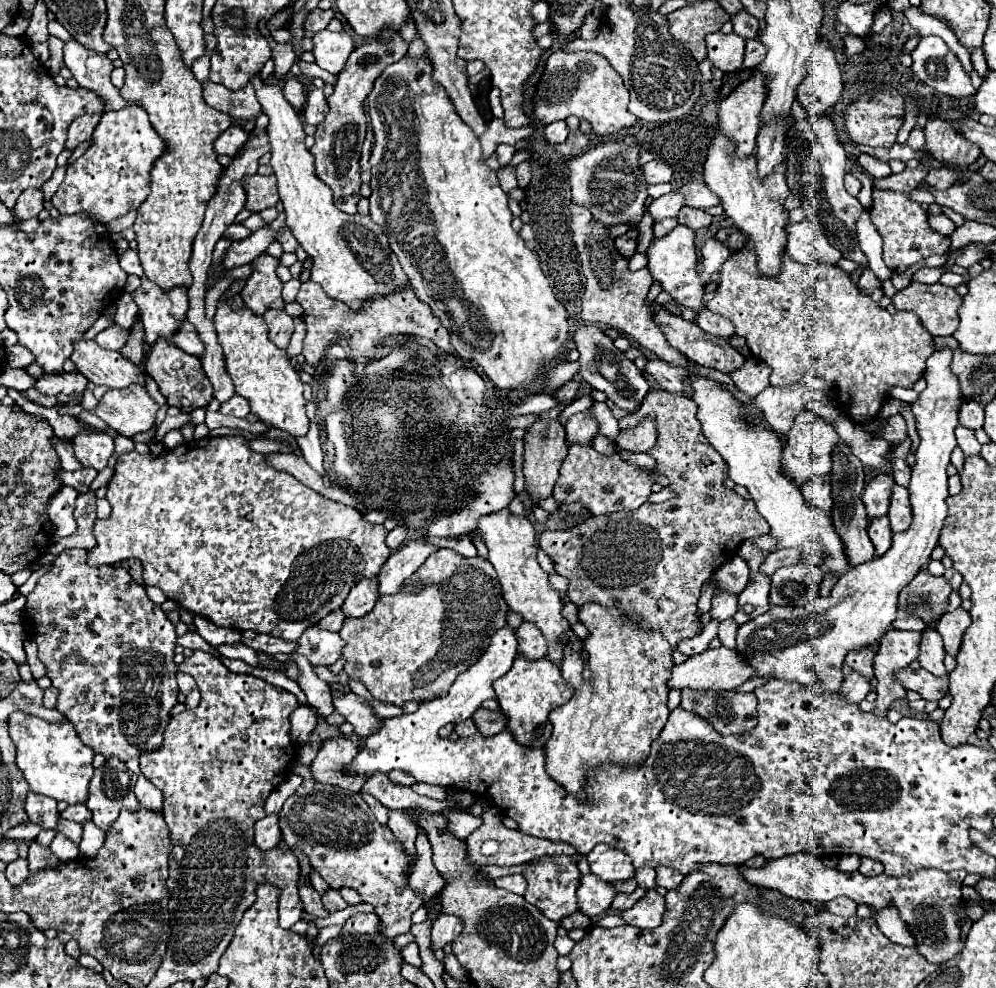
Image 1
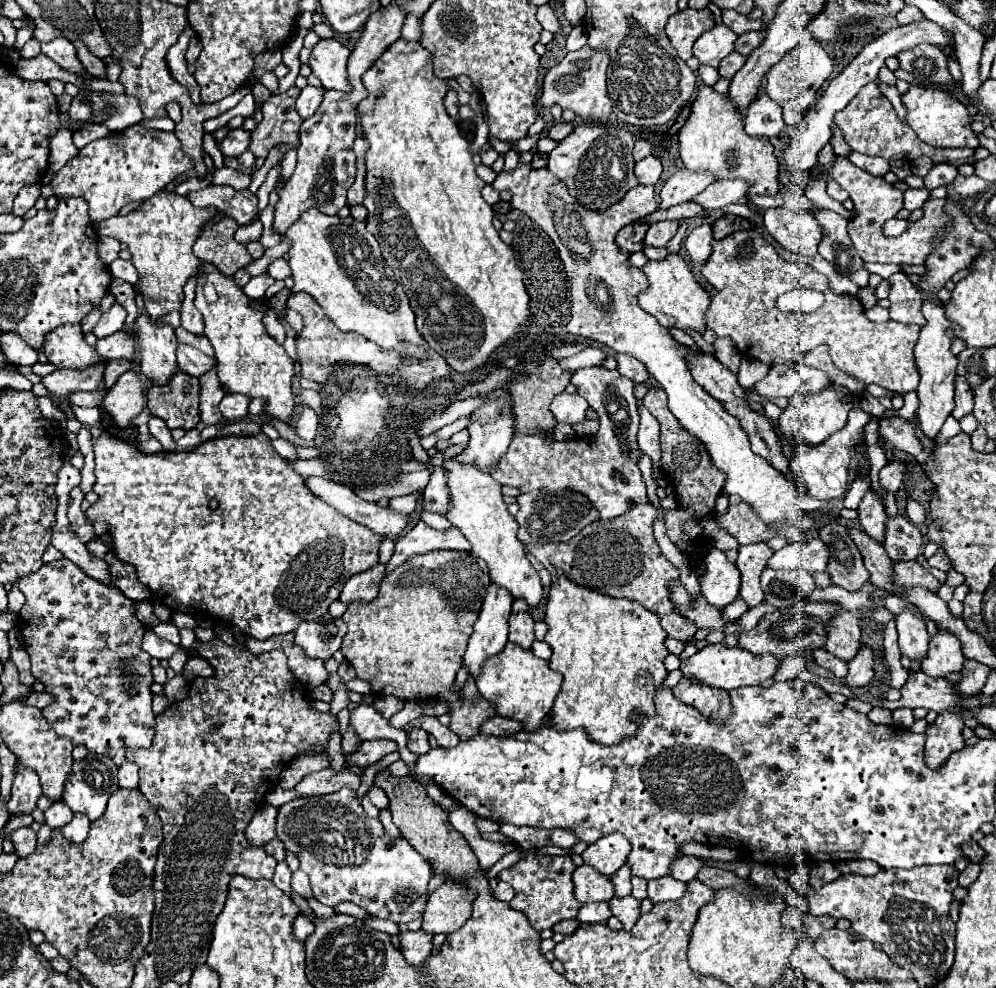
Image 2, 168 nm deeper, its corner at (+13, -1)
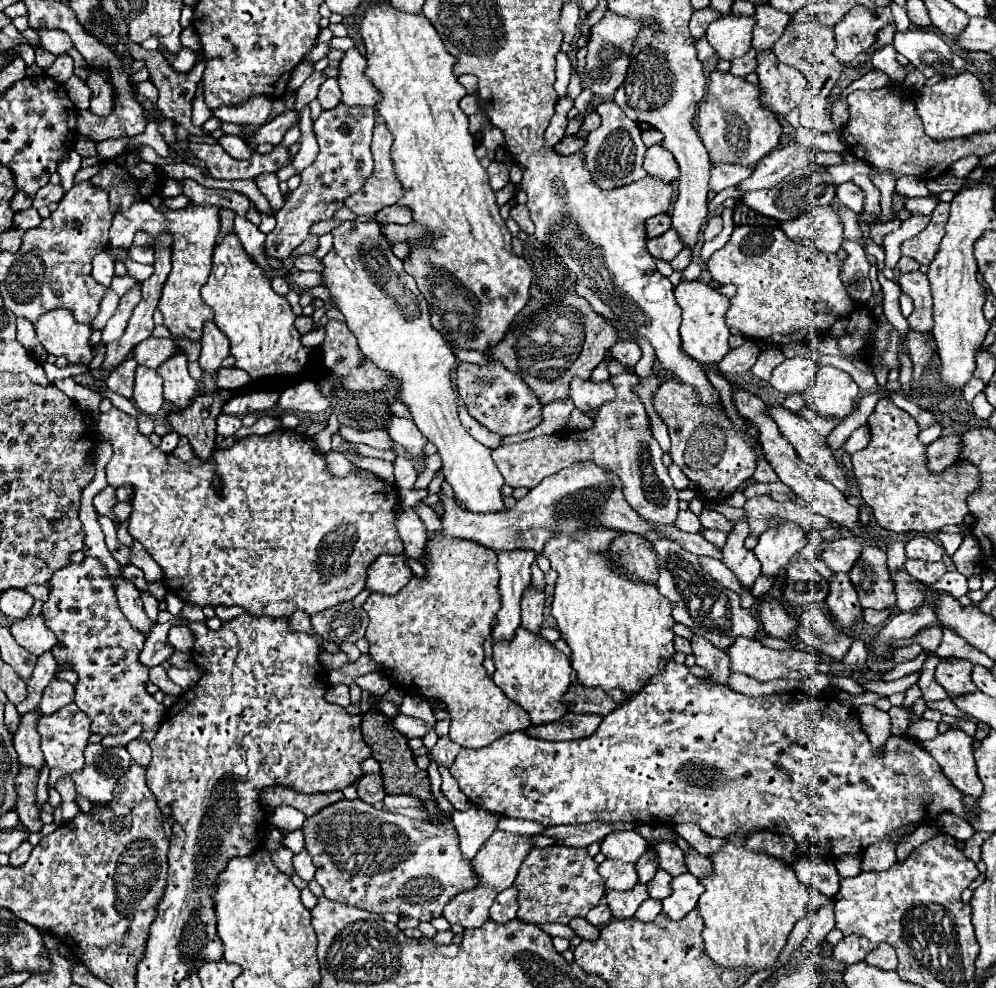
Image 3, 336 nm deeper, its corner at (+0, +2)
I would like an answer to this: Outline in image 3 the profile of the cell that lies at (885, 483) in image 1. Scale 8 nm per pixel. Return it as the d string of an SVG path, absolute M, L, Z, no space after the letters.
M949 432L947 436L933 442L927 450L929 454L929 470L931 472L943 472L949 464L957 460L961 454L961 432Z

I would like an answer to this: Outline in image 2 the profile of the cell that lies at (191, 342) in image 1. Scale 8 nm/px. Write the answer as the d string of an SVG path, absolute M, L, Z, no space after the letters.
M184 343L178 345L176 357L178 357L178 369L184 371L184 373L188 373L188 375L194 375L194 377L204 375L210 367L216 365L214 357L206 357L198 349L194 349L190 345L184 345Z

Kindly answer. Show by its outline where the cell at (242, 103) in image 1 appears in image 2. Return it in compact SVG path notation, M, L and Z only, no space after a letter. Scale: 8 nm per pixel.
M186 27L186 29L182 31L178 43L168 51L166 61L168 61L168 67L170 67L172 77L174 77L178 83L186 81L186 87L188 87L188 91L190 91L192 101L194 101L196 105L204 105L204 101L202 101L200 95L198 95L198 91L200 91L200 89L198 89L198 83L196 83L194 75L190 75L190 73L186 71L186 61L184 61L184 53L186 53L186 47L188 47L188 43L190 43L192 37L194 37L194 33L190 31L190 27Z

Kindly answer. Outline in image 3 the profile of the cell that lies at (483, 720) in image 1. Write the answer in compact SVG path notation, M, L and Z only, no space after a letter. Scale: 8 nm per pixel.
M567 712L561 720L541 726L531 726L525 732L533 738L543 740L579 740L585 736L591 736L597 730L597 724L601 724L601 716L595 714L571 714Z

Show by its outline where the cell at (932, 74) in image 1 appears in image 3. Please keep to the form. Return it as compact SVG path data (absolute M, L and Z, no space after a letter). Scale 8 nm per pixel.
M905 30L895 32L893 46L899 54L903 54L911 66L923 72L925 78L933 76L955 76L957 70L951 66L951 46L933 30Z

